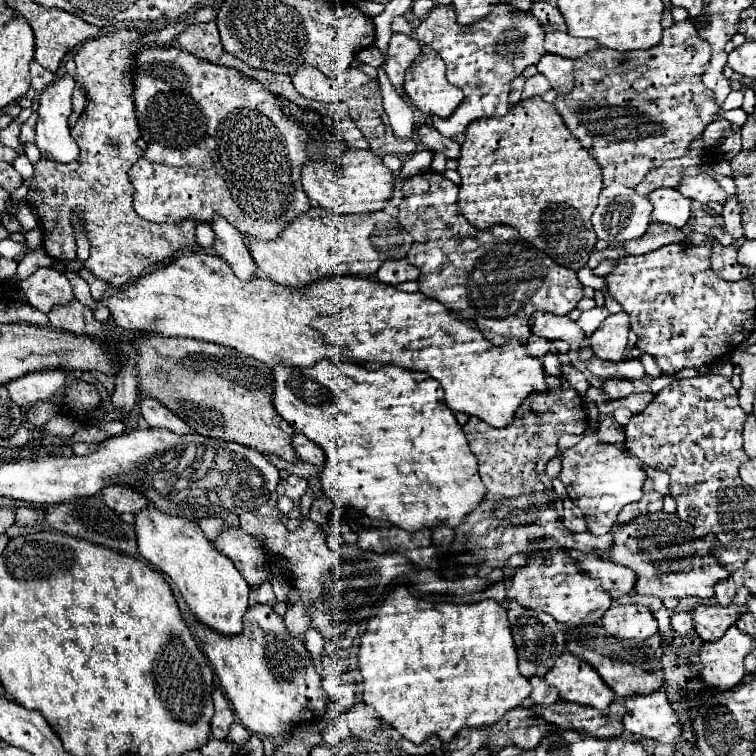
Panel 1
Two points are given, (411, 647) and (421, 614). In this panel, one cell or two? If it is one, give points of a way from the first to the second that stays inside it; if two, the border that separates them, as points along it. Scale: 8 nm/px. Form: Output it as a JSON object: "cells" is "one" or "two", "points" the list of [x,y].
{"cells":"one","points":[[414,632]]}

